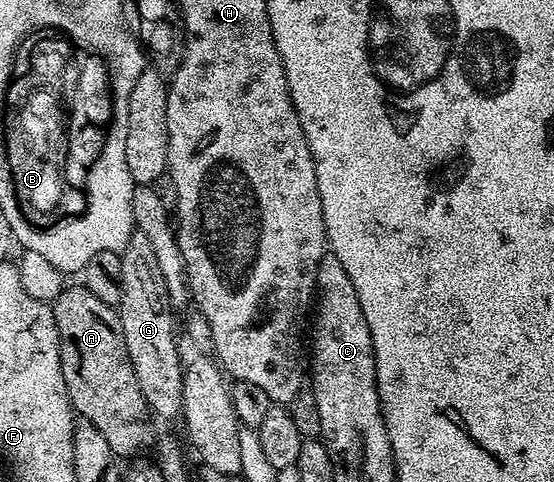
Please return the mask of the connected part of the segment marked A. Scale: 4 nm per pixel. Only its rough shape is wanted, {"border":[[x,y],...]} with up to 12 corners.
{"border":[[54,299],[75,415],[119,459],[156,442],[117,309]]}

